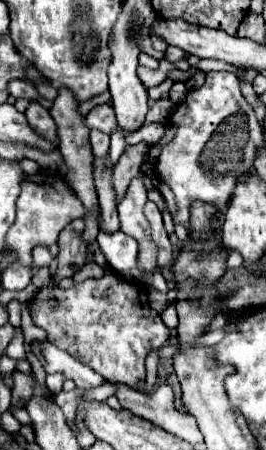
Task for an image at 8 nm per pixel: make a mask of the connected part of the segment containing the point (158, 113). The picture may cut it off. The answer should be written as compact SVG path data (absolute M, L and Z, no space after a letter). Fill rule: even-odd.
M168 97L159 99L147 113L145 123L156 122L166 125L173 111L173 107L174 104Z

